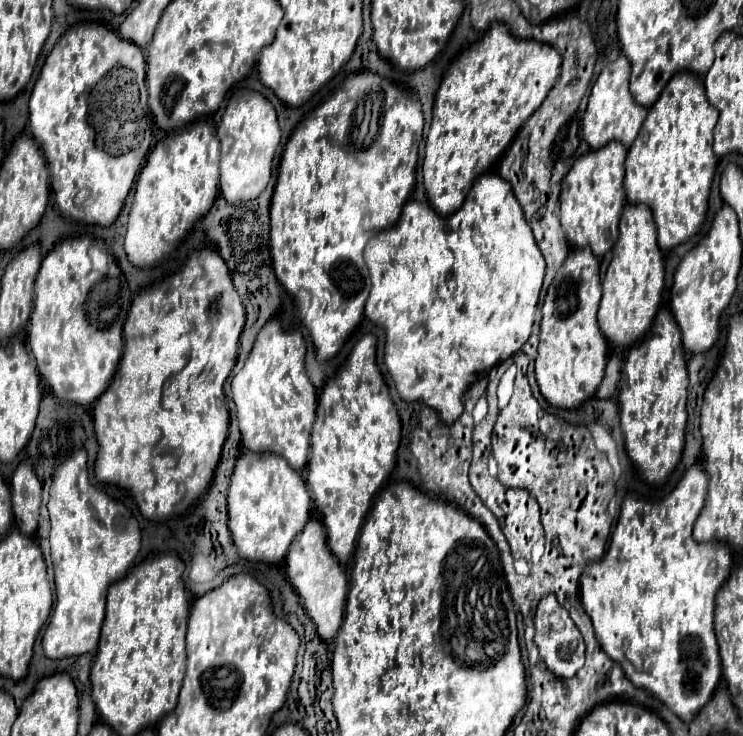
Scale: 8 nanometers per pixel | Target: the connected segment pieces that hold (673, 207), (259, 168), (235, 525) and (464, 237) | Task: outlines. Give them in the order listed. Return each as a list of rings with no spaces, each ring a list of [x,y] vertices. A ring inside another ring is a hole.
[[[688,70],[678,72],[648,110],[648,118],[628,150],[626,198],[630,204],[646,204],[652,210],[662,250],[686,242],[704,222],[712,176],[720,159],[713,151],[714,124],[718,124],[719,116],[706,98],[702,78]]]
[[[236,90],[224,110],[218,126],[218,140],[222,146],[220,160],[220,192],[228,202],[256,198],[272,176],[272,160],[280,144],[280,126],[274,106],[254,90]]]
[[[242,452],[228,486],[228,528],[238,554],[256,562],[280,562],[292,538],[310,518],[310,492],[302,476],[272,452]]]
[[[496,174],[478,176],[478,180],[474,180],[472,190],[468,192],[464,204],[460,206],[460,210],[456,210],[454,214],[448,214],[448,216],[442,216],[442,214],[434,212],[434,208],[428,202],[408,200],[402,208],[402,214],[400,214],[398,222],[392,224],[390,228],[380,230],[378,234],[374,234],[370,238],[368,246],[364,248],[364,260],[366,260],[366,266],[369,270],[370,280],[372,280],[372,288],[370,288],[368,302],[366,302],[366,318],[386,330],[384,362],[386,362],[386,368],[388,368],[394,384],[396,384],[396,390],[398,390],[400,398],[408,400],[408,402],[424,400],[426,406],[434,408],[446,424],[452,424],[454,420],[458,420],[458,414],[462,414],[462,396],[464,396],[466,388],[470,386],[470,382],[476,380],[476,378],[472,378],[472,374],[488,372],[494,366],[498,366],[500,362],[508,360],[514,352],[518,352],[522,348],[522,344],[528,340],[532,324],[534,324],[534,314],[536,314],[536,304],[538,304],[538,294],[540,294],[546,262],[544,262],[544,258],[542,258],[542,254],[540,254],[540,250],[534,242],[532,230],[526,224],[524,212],[522,212],[518,200],[514,196],[510,184]],[[448,272],[454,274],[450,282],[446,278]]]

